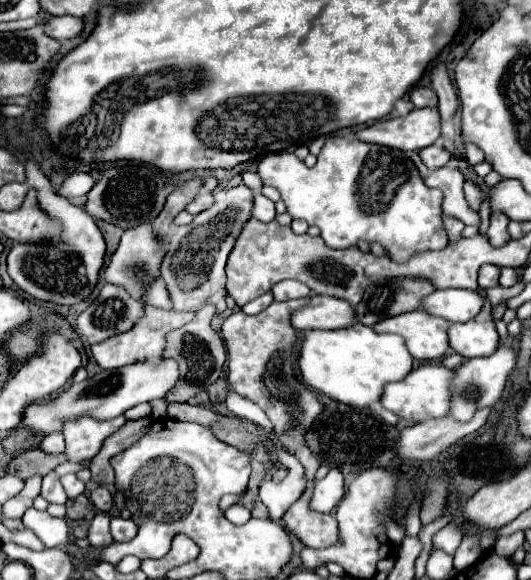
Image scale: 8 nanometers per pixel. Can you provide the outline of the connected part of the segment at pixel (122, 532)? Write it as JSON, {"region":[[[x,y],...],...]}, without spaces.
{"region":[[[116,516],[116,518],[112,518],[110,532],[112,532],[112,538],[116,542],[126,542],[126,540],[132,540],[136,536],[138,526],[134,524],[134,520],[124,520],[124,518]]]}

